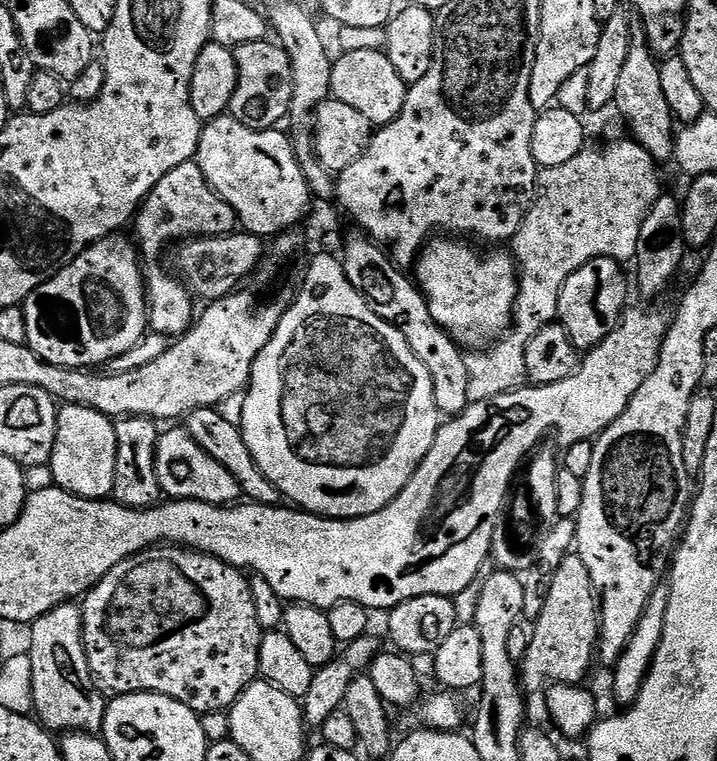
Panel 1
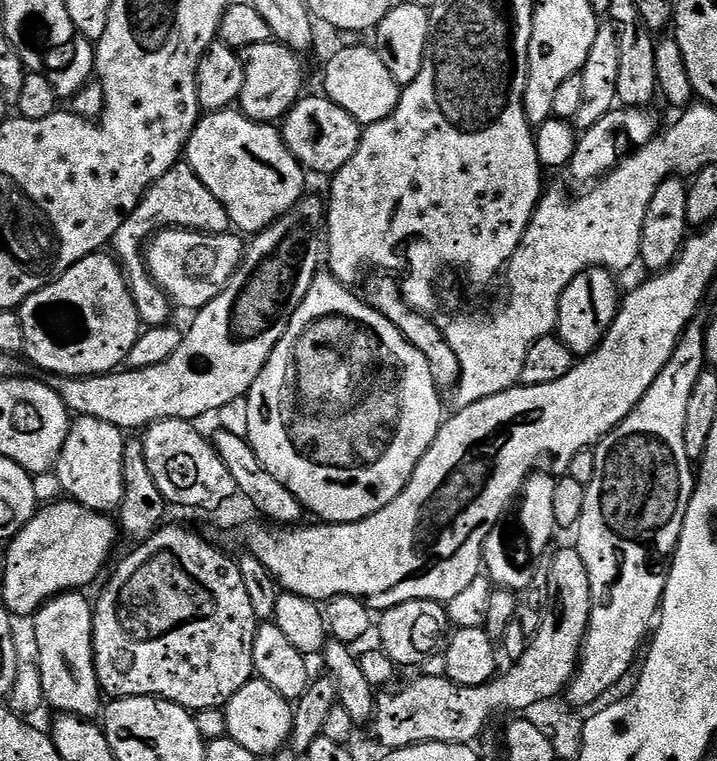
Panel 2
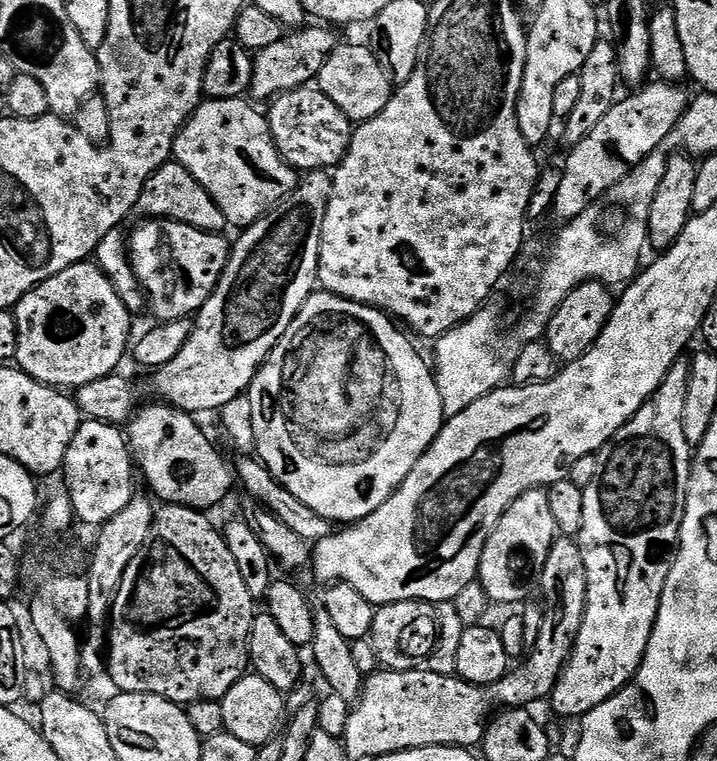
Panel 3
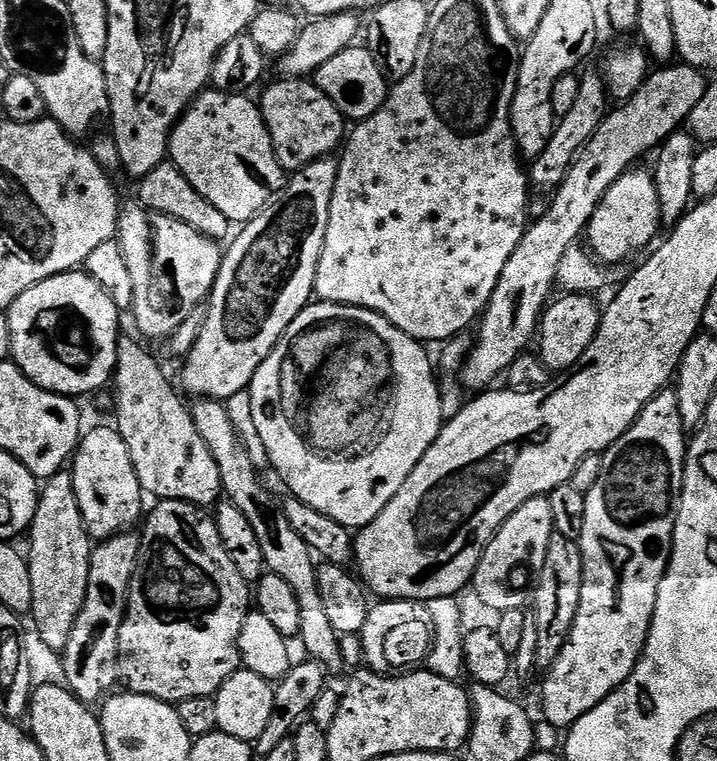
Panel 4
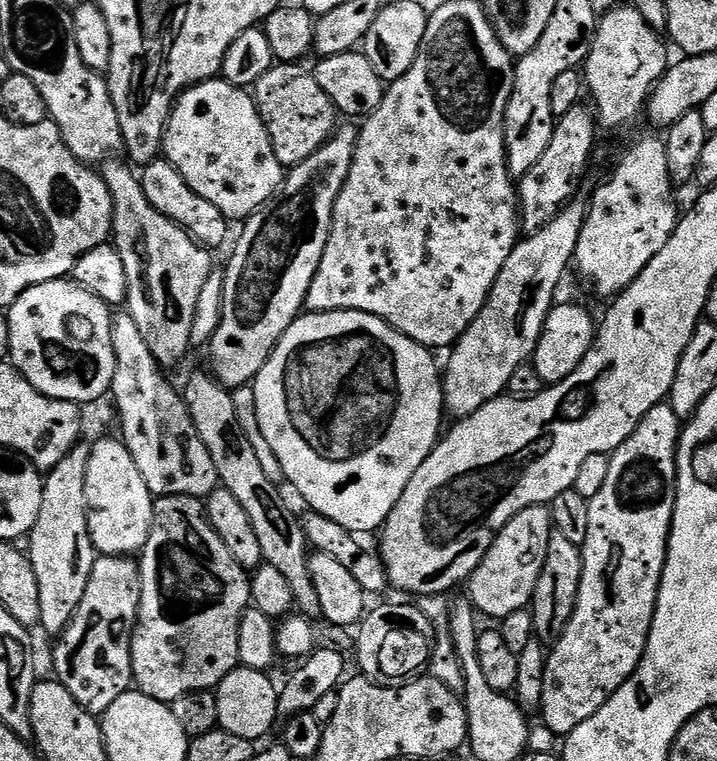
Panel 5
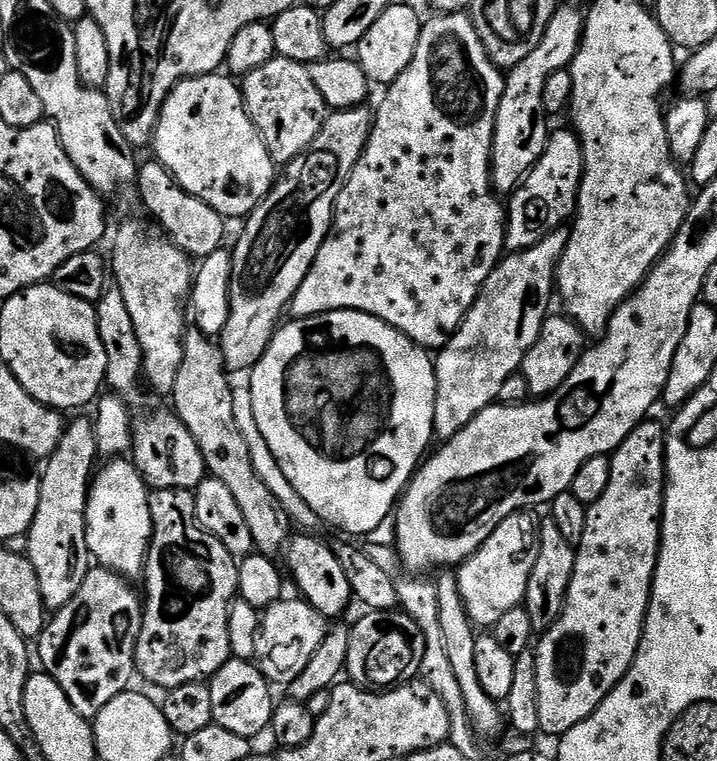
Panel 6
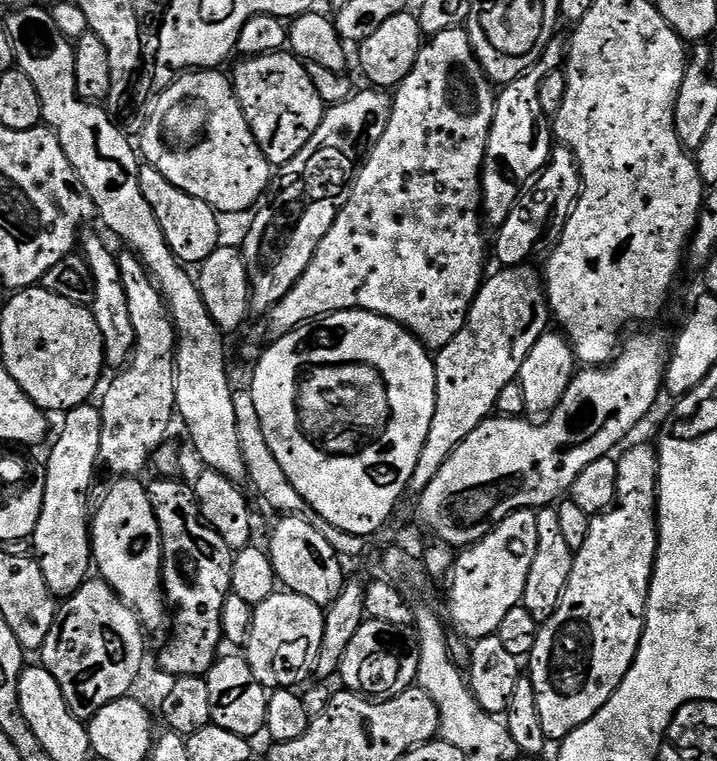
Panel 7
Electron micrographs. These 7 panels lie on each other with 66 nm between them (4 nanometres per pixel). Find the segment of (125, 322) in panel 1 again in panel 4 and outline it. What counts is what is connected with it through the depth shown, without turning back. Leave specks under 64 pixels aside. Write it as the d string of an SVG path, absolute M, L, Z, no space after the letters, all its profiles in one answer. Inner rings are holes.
M87 271L63 272L30 286L6 315L12 335L11 359L39 388L81 398L109 387L116 371L122 309Z

